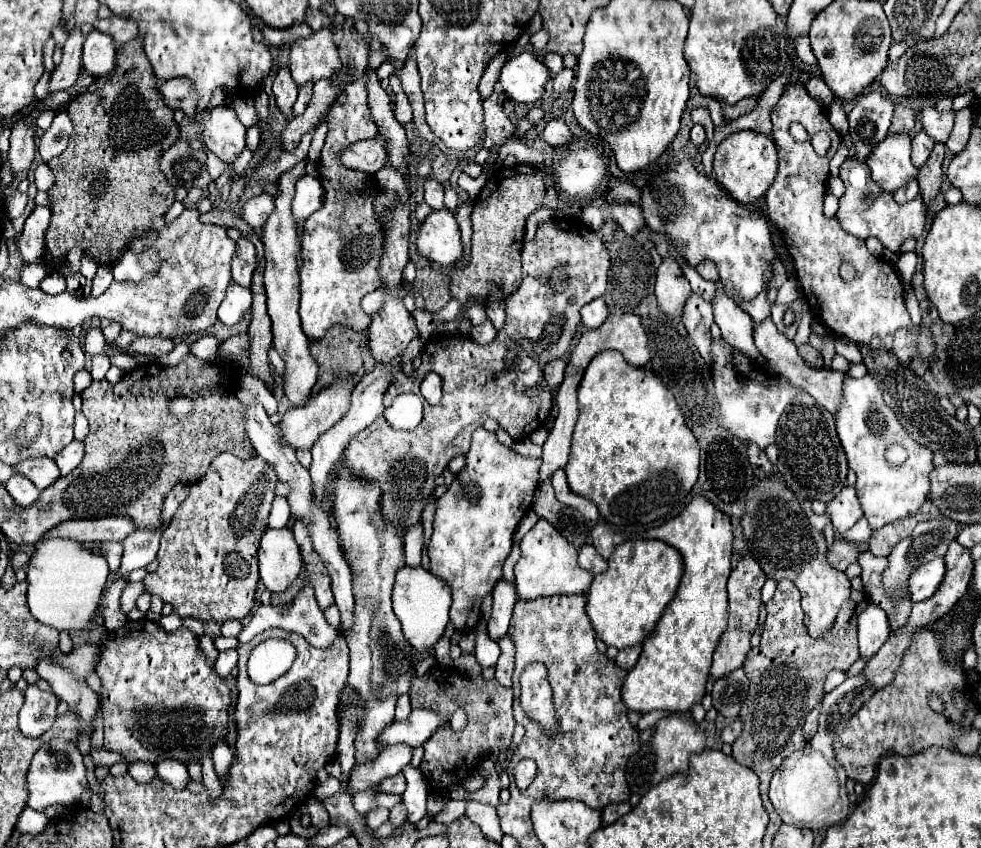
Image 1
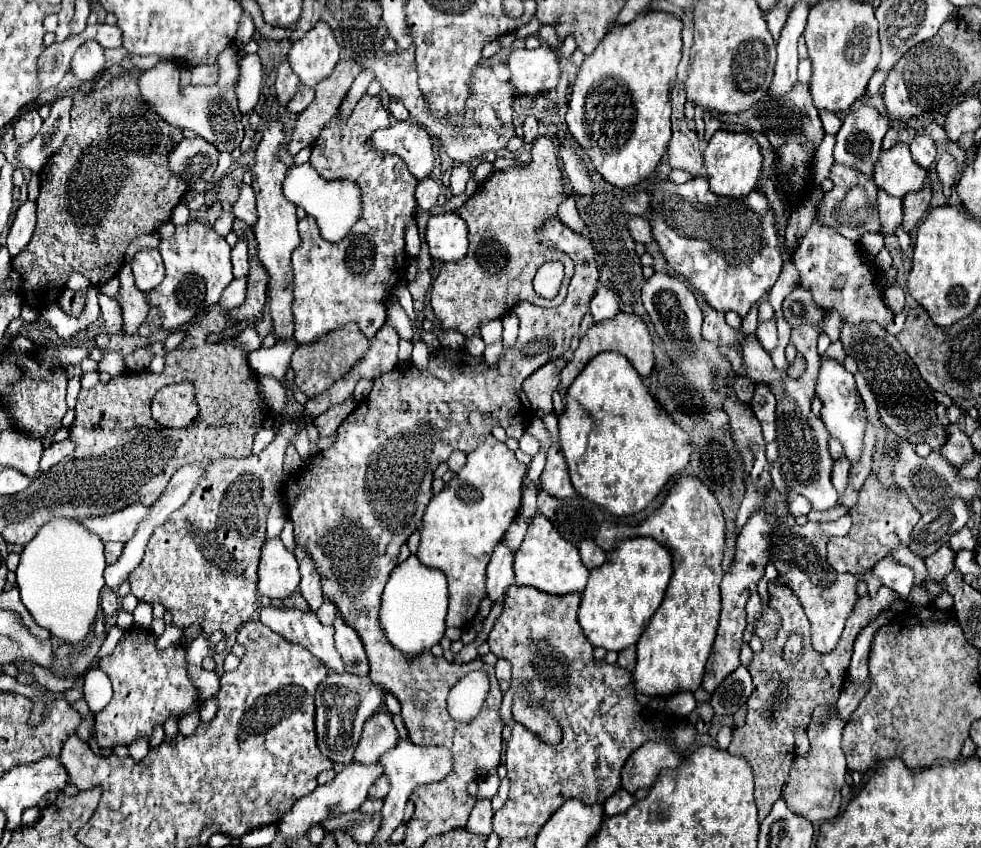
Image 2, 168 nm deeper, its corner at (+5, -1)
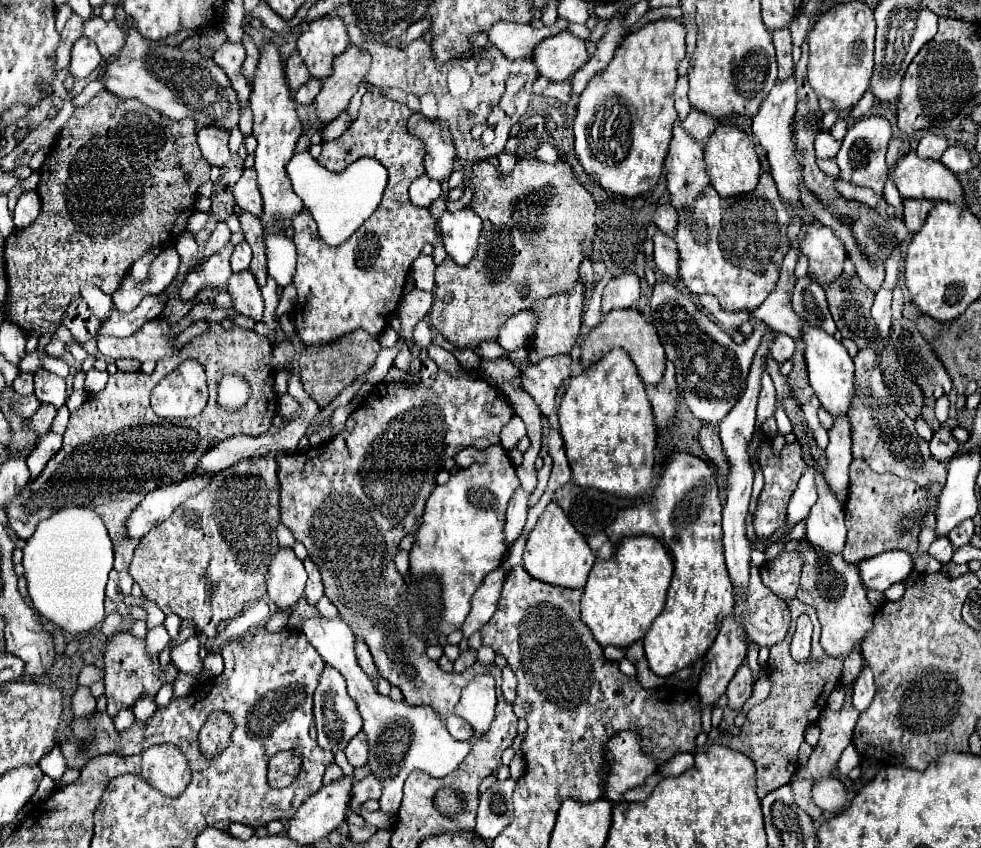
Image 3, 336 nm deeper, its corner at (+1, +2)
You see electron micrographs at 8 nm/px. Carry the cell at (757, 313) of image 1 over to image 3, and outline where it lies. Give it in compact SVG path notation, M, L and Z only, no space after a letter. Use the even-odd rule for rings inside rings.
M778 332L778 336L774 336L774 340L770 344L770 354L778 364L782 364L788 358L792 358L794 350L796 350L796 342L790 336L782 334L782 332Z

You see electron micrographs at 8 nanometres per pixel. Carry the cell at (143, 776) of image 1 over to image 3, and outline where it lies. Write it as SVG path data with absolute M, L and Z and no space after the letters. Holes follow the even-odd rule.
M142 696L138 702L136 702L136 706L134 706L134 716L136 716L136 720L138 722L150 722L150 716L154 716L154 712L156 712L156 704L154 704L154 700L152 698L148 698L148 696Z

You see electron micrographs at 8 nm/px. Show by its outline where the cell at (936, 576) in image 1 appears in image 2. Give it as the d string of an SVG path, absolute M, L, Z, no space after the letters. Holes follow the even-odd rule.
M888 557L880 559L874 567L872 567L872 575L876 579L880 579L882 585L890 587L892 591L900 593L902 599L908 597L910 589L914 587L914 571L906 565L900 565Z

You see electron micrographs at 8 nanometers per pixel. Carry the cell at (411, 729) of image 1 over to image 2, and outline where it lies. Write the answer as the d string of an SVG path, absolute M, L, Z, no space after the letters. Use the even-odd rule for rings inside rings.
M376 713L372 715L372 719L368 719L368 723L364 723L364 731L360 737L360 743L356 745L356 755L354 761L356 763L376 763L378 757L392 749L396 745L398 731L392 723L390 713Z

